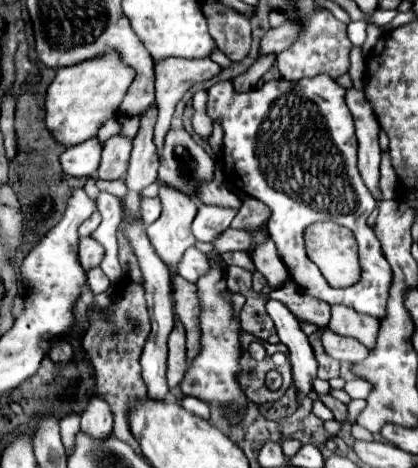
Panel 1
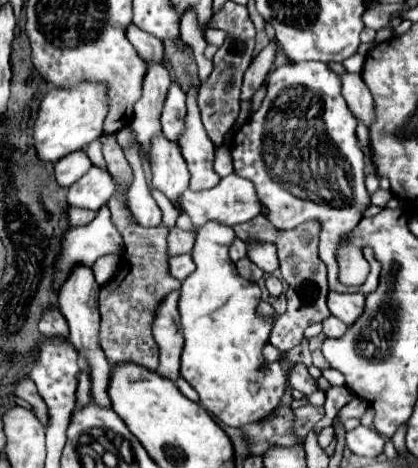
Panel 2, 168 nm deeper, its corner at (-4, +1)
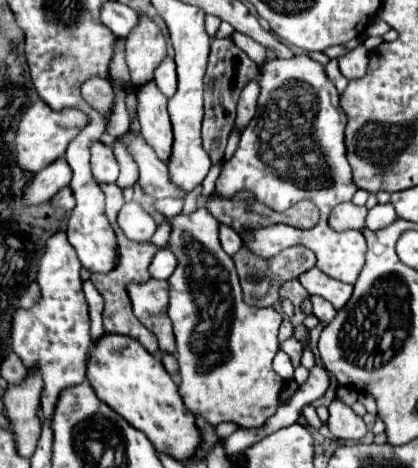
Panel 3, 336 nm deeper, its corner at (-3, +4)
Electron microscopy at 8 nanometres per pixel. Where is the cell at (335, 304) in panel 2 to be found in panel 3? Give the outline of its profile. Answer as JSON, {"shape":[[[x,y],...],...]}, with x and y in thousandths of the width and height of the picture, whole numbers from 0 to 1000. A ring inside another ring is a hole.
{"shape":[[[761,573],[722,585],[718,603],[722,603],[722,611],[732,615],[737,628],[756,628],[756,632],[780,637],[804,662],[828,654],[828,645],[842,632],[842,620],[847,620],[842,607],[818,607],[813,598],[799,598],[780,585],[770,585]]]}

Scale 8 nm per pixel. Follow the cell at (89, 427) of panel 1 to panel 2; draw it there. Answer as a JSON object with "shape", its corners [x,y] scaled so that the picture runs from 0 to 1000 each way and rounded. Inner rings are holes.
{"shape":[[[184,571],[170,592],[156,600],[156,609],[146,613],[141,626],[141,660],[151,669],[151,677],[165,690],[165,724],[170,733],[189,746],[194,759],[203,759],[213,788],[218,788],[218,810],[222,810],[222,857],[237,865],[266,865],[261,848],[256,848],[256,814],[261,814],[261,797],[266,797],[266,780],[251,763],[251,754],[237,741],[237,652],[232,652],[232,635],[237,635],[237,609],[222,592],[222,579],[213,571]]]}

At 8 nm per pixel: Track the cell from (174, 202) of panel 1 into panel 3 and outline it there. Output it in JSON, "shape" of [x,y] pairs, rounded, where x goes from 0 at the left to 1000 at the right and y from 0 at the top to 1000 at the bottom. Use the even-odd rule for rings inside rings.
{"shape":[[[359,175],[340,184],[325,201],[330,209],[330,261],[340,269],[340,291],[349,308],[373,325],[373,333],[402,350],[411,333],[411,265],[397,239],[397,209],[383,201],[378,184]]]}

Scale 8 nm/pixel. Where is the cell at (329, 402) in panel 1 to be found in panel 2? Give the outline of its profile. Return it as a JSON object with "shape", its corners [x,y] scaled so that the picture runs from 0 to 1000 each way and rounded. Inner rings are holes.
{"shape":[[[711,776],[711,780],[696,784],[696,793],[691,793],[691,818],[696,818],[696,827],[706,827],[706,831],[715,831],[725,840],[758,835],[754,810],[739,801],[739,793],[734,793],[734,784],[725,776]]]}

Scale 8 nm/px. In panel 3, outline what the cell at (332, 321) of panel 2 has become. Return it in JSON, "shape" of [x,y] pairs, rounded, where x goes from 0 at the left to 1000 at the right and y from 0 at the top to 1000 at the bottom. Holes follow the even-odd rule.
{"shape":[[[746,632],[746,650],[751,650],[751,675],[756,675],[766,688],[794,688],[794,684],[799,684],[804,662],[789,654],[789,645],[780,645],[775,637]]]}

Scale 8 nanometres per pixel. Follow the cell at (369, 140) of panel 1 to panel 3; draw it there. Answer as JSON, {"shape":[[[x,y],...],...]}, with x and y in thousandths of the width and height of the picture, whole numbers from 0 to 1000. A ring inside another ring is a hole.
{"shape":[[[856,98],[837,107],[828,120],[809,124],[809,132],[813,132],[813,154],[833,171],[861,171],[880,141],[880,107],[871,98]]]}

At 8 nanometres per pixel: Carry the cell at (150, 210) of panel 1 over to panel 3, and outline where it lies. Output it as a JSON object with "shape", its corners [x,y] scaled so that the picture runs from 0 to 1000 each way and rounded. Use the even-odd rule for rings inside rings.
{"shape":[[[306,432],[292,440],[282,457],[282,483],[321,517],[359,513],[373,491],[373,474],[330,432]]]}

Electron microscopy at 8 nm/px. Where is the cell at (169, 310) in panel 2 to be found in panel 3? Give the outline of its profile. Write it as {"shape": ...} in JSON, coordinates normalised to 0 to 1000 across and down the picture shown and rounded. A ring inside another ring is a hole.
{"shape":[[[359,598],[359,603],[344,603],[340,611],[311,607],[306,628],[316,641],[316,658],[325,662],[321,667],[325,679],[373,714],[383,752],[416,756],[421,752],[416,709],[411,709],[407,675],[397,671],[402,603],[397,598]]]}

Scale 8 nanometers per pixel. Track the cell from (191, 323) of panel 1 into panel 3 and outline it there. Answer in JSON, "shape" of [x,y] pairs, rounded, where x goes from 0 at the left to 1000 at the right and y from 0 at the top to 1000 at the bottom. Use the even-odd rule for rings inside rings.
{"shape":[[[483,395],[471,397],[459,406],[440,427],[438,455],[455,457],[469,449],[469,423],[483,412]]]}

